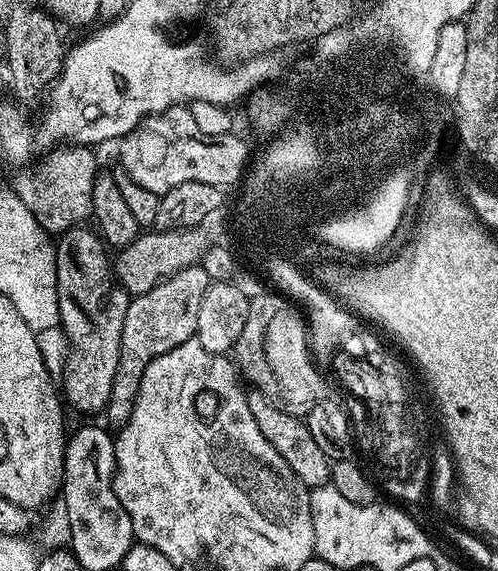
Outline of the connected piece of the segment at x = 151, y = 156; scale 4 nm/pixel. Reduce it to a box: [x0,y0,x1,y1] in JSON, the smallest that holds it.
[120,104,251,196]

